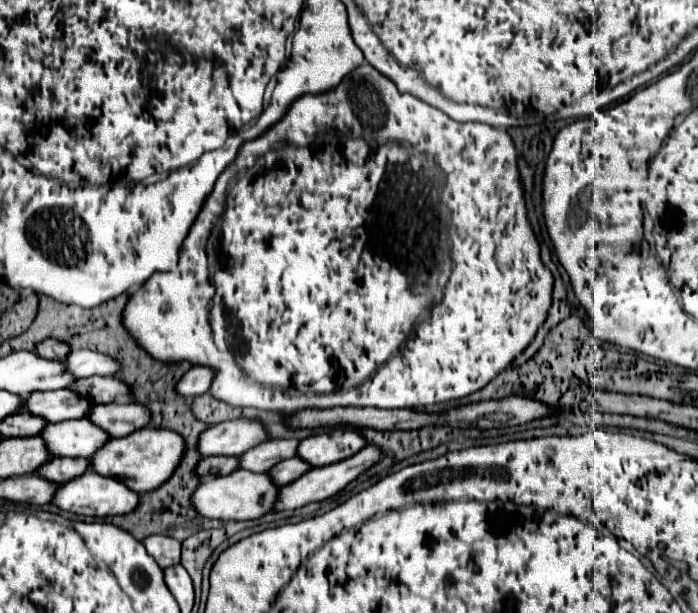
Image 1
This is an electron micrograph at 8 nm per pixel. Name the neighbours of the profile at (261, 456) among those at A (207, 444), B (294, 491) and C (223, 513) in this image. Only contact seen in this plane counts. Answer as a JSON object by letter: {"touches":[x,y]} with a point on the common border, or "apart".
{"A":{"touches":[253,447]},"B":"apart","C":{"touches":[252,471]}}

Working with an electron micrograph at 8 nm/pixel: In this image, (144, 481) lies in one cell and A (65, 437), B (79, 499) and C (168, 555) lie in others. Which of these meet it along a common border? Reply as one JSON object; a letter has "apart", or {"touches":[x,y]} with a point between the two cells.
{"A":{"touches":[100,448]},"B":{"touches":[116,479]},"C":"apart"}

